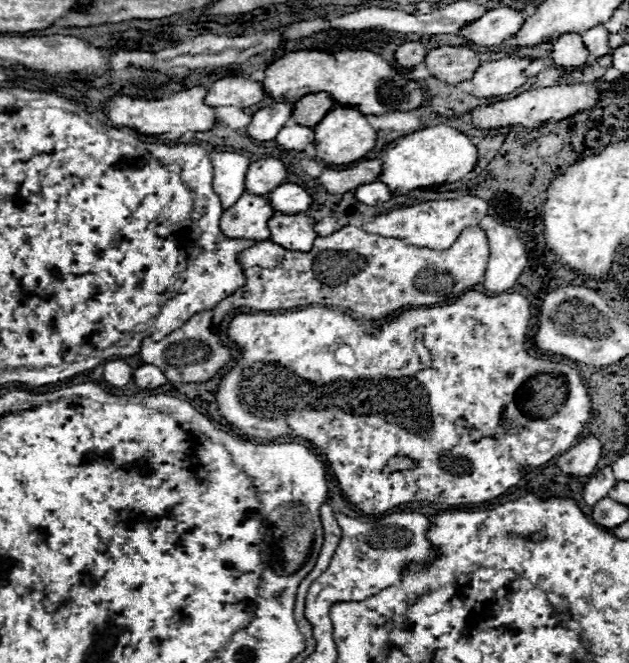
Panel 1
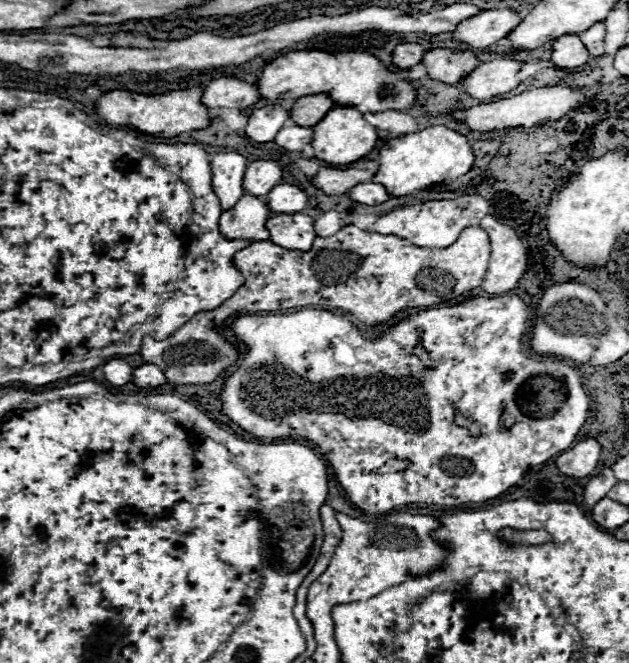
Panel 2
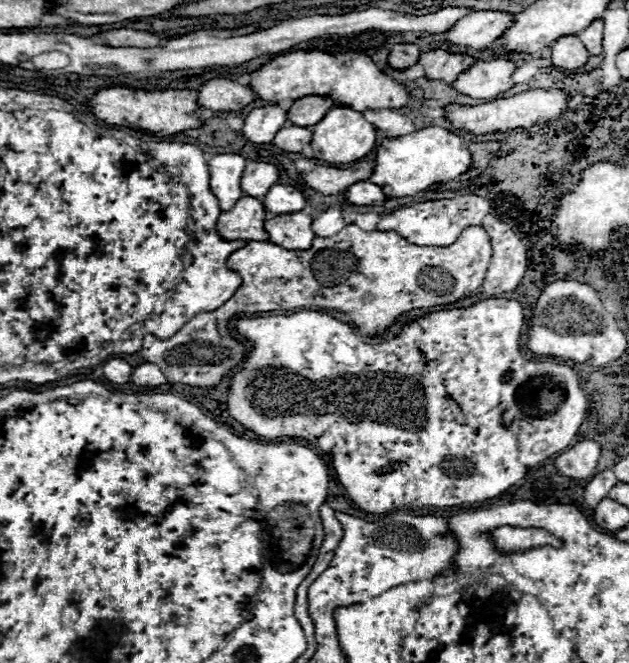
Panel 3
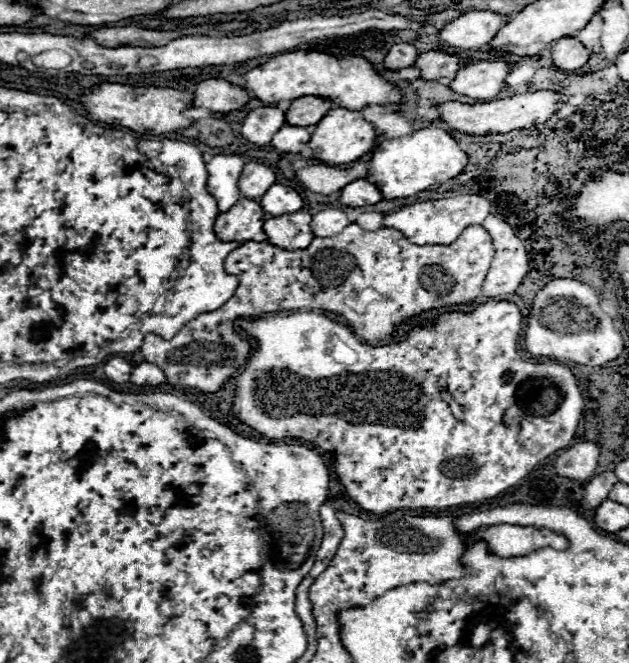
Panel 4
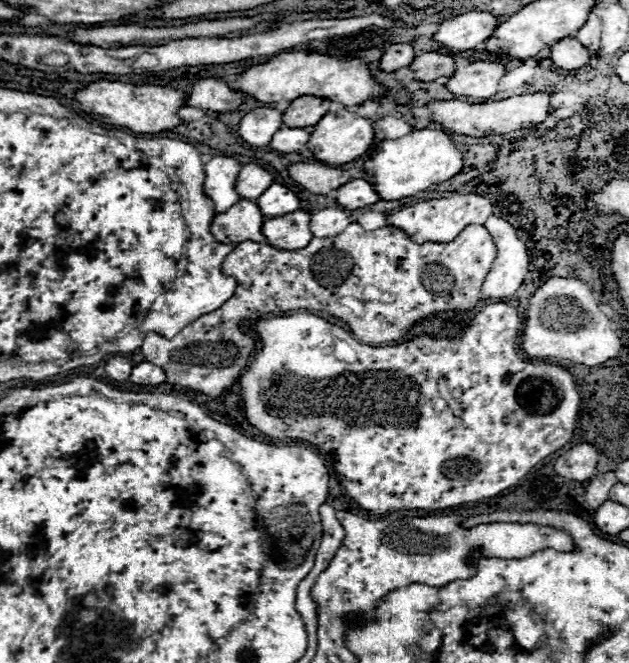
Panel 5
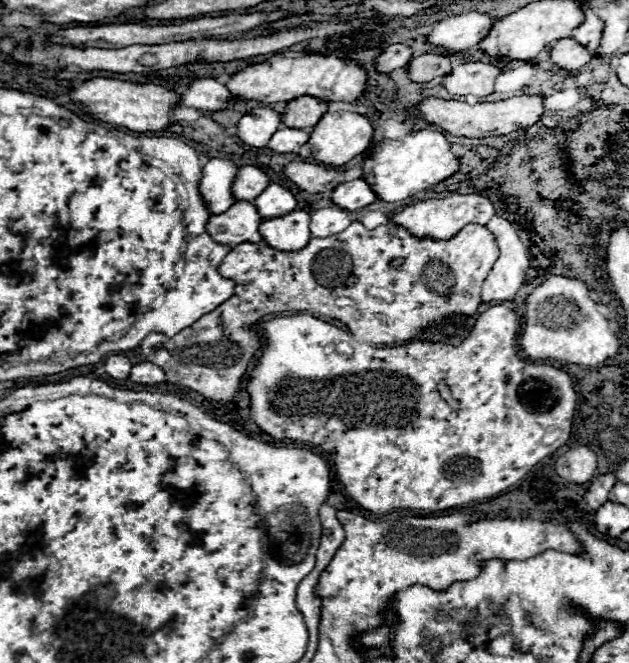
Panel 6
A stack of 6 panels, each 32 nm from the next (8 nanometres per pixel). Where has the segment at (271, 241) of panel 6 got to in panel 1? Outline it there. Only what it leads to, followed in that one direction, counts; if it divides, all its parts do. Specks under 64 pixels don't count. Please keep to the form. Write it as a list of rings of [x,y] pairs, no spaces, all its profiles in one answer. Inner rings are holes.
[[[276,214],[270,218],[270,240],[288,250],[308,252],[318,236],[314,232],[316,220],[306,214]]]

